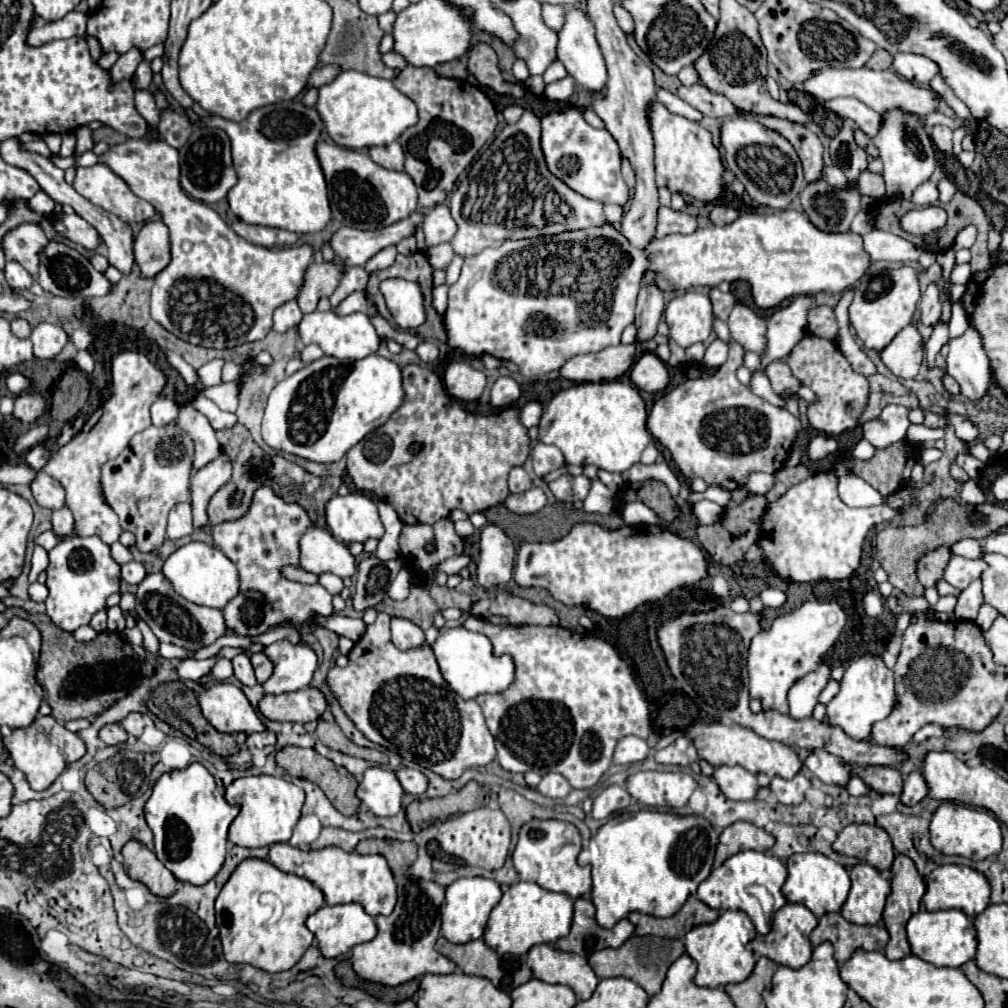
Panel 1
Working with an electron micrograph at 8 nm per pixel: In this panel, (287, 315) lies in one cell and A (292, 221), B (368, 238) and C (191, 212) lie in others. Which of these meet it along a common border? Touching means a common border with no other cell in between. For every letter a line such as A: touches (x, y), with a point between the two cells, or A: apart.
A: apart
B: apart
C: touches (276, 308)

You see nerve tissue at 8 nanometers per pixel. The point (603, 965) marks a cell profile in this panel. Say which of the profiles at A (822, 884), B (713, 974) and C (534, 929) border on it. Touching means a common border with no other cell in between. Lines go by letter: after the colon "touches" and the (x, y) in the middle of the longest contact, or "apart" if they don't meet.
A: apart
B: touches (684, 945)
C: apart

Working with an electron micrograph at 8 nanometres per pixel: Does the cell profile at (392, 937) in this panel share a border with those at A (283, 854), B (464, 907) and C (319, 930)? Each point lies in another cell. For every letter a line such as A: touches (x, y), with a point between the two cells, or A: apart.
A: touches (396, 901)
B: touches (439, 912)
C: touches (367, 940)

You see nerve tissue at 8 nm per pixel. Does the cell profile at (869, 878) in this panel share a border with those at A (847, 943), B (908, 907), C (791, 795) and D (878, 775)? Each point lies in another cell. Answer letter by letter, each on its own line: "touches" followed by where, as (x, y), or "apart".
A: touches (855, 922)
B: touches (885, 901)
C: apart
D: apart

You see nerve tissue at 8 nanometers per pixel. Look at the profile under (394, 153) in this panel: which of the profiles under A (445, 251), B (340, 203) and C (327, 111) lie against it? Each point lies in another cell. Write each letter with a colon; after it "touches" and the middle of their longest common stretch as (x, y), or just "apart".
A: apart
B: touches (380, 164)
C: touches (382, 145)

